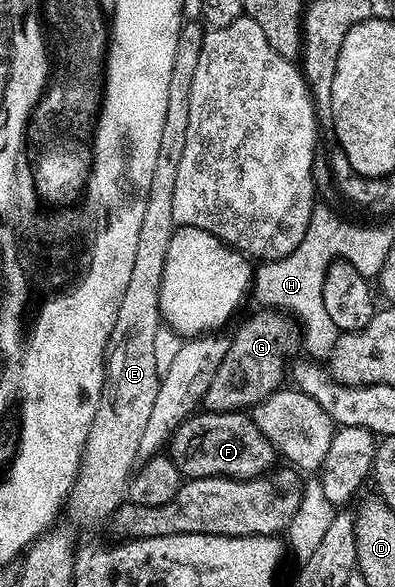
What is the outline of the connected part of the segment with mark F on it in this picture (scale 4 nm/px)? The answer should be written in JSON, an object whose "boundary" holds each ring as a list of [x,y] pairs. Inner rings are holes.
{"boundary":[[[196,412],[175,430],[174,446],[175,466],[184,479],[248,480],[266,475],[276,465],[277,459],[277,451],[259,431],[255,421],[243,412]]]}

